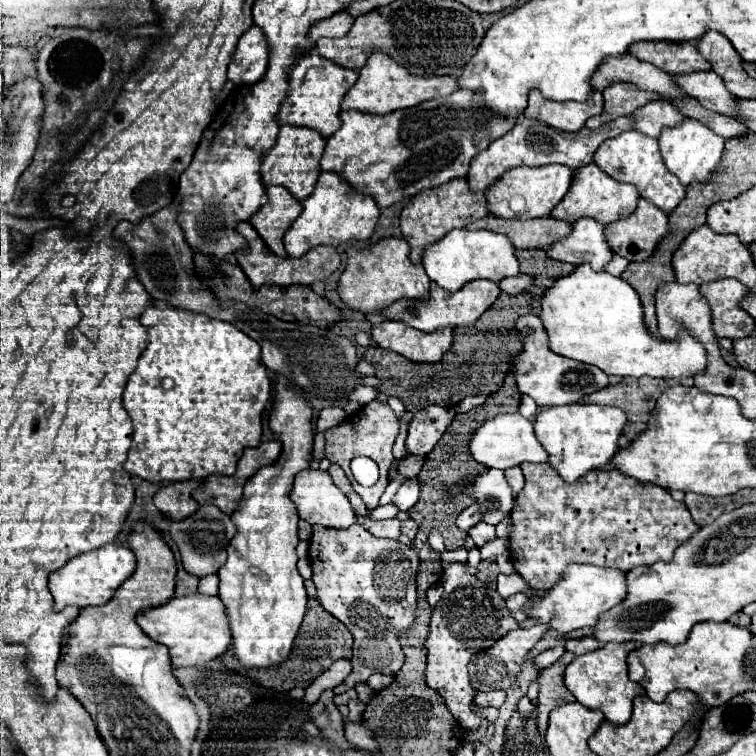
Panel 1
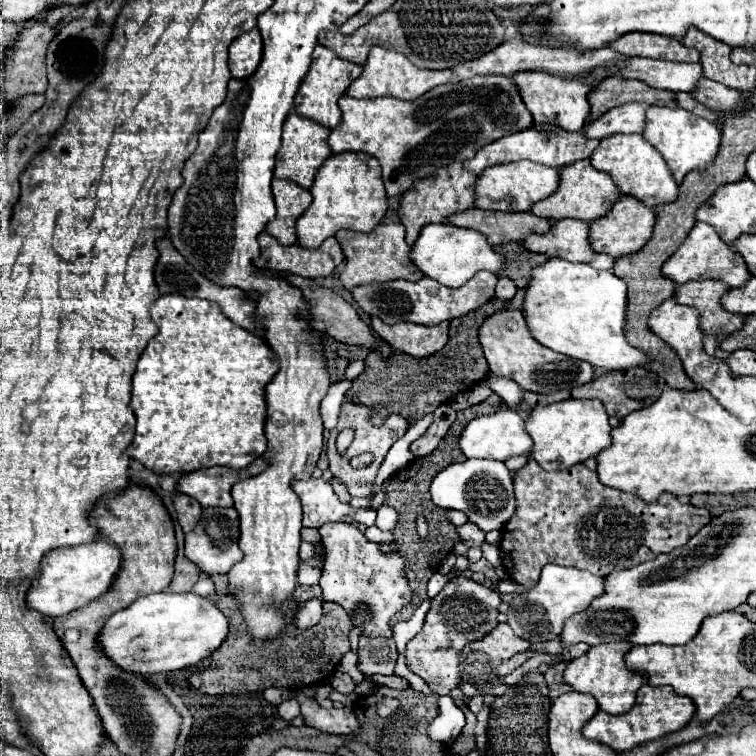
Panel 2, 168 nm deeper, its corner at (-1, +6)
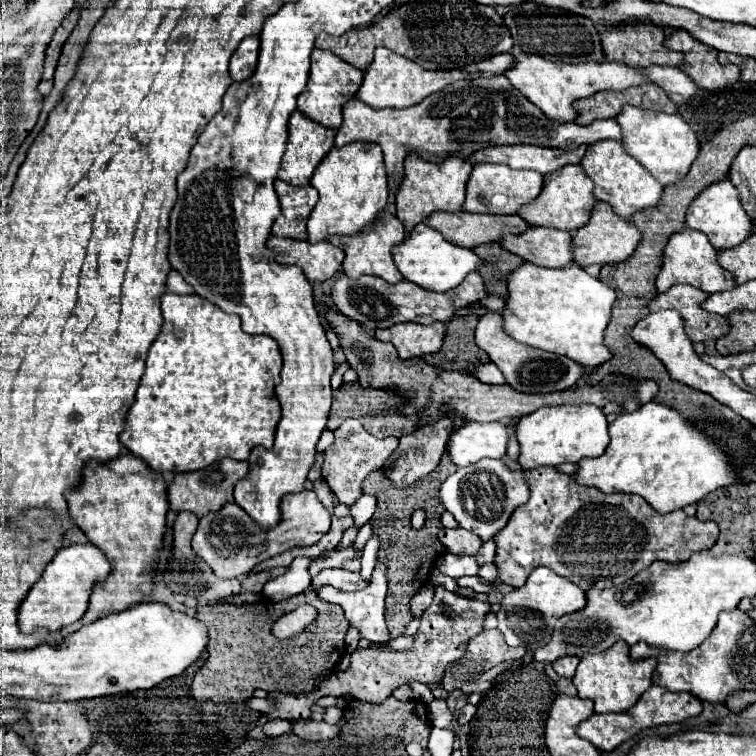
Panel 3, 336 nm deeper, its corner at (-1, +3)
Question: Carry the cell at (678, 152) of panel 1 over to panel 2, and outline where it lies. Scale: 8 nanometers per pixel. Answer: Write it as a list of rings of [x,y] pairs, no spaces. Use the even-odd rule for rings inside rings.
[[[651,106],[647,112],[647,126],[643,136],[649,144],[653,144],[661,156],[665,158],[669,170],[673,172],[677,184],[683,182],[685,174],[691,170],[705,170],[711,166],[719,152],[721,132],[717,126],[707,122],[705,118],[687,112],[683,108],[665,108],[665,106]]]

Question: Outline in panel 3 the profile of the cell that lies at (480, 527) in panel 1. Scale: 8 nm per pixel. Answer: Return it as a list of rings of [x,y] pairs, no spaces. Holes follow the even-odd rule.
[[[463,527],[441,529],[439,541],[445,545],[445,549],[449,553],[455,553],[455,555],[475,555],[479,551],[479,547],[483,545],[481,537],[477,537],[475,533],[463,529]]]

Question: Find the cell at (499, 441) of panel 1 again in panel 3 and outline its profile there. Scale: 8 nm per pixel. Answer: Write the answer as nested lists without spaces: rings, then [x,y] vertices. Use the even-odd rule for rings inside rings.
[[[465,423],[455,429],[447,445],[457,467],[467,467],[483,457],[501,459],[507,451],[507,427],[503,423]]]

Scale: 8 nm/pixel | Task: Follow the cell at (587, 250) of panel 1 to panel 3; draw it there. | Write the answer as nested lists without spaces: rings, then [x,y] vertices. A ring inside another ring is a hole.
[[[529,227],[521,235],[505,235],[499,241],[507,251],[523,257],[525,261],[539,267],[565,267],[571,259],[571,233],[549,229],[549,227]]]

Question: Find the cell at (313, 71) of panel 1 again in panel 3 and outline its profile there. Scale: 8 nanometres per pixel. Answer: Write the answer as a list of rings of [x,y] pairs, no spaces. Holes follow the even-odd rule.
[[[315,49],[311,53],[311,71],[309,71],[309,83],[307,89],[299,95],[297,99],[297,109],[307,115],[309,119],[331,127],[331,129],[339,129],[343,123],[343,105],[355,97],[359,85],[363,81],[363,71],[345,63],[343,59],[339,59],[337,55],[329,53],[329,51],[319,51]]]

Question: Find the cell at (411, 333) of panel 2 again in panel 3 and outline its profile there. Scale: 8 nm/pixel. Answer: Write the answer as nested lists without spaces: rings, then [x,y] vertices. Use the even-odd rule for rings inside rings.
[[[399,323],[389,329],[377,329],[375,337],[379,341],[389,341],[395,345],[401,359],[413,359],[441,349],[445,337],[445,325],[417,325],[417,323]]]

